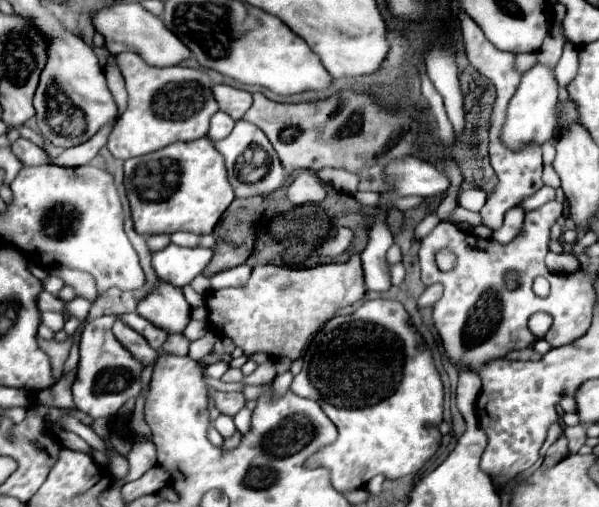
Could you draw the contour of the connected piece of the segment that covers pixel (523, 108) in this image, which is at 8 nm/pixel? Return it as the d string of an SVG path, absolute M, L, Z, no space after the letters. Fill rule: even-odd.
M534 65L524 73L520 87L508 105L508 117L502 129L502 139L510 149L520 149L522 145L536 141L546 143L552 139L552 131L556 127L556 105L558 105L558 81L550 67Z

